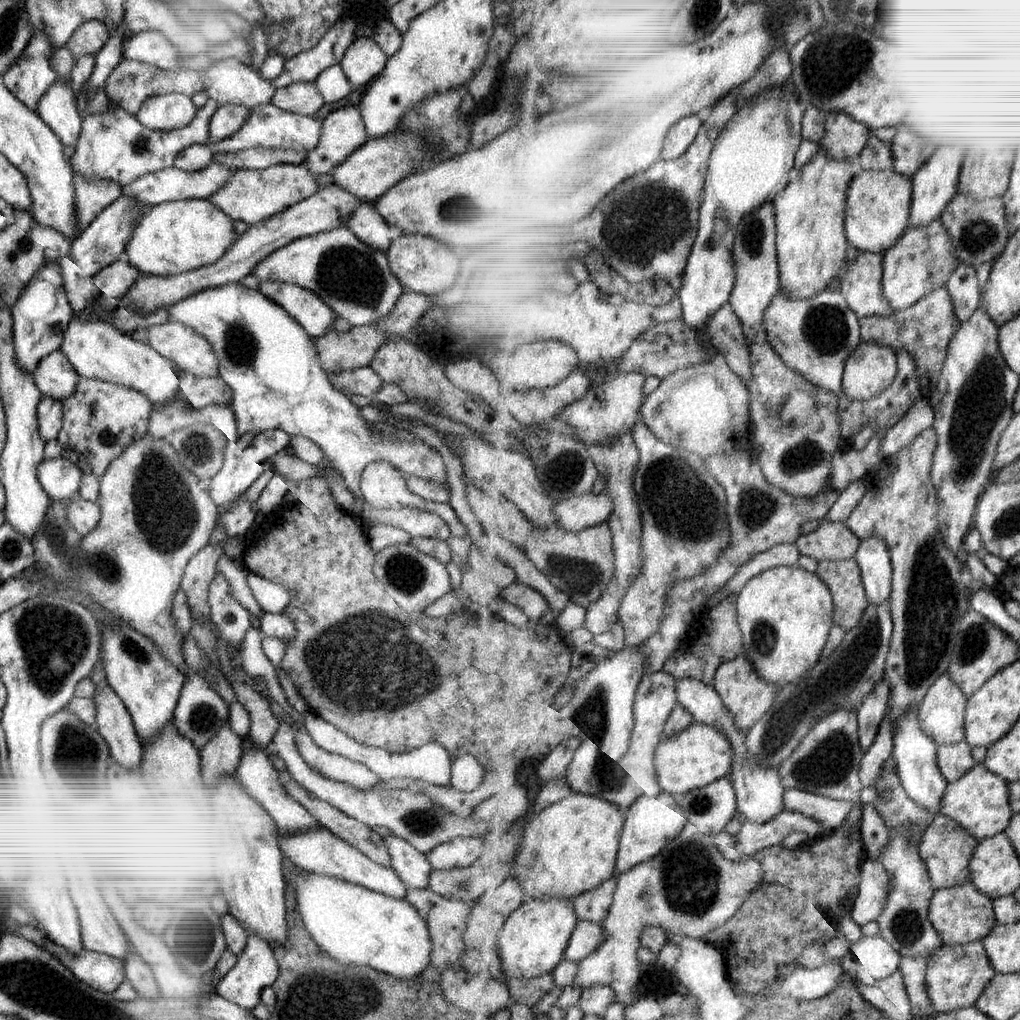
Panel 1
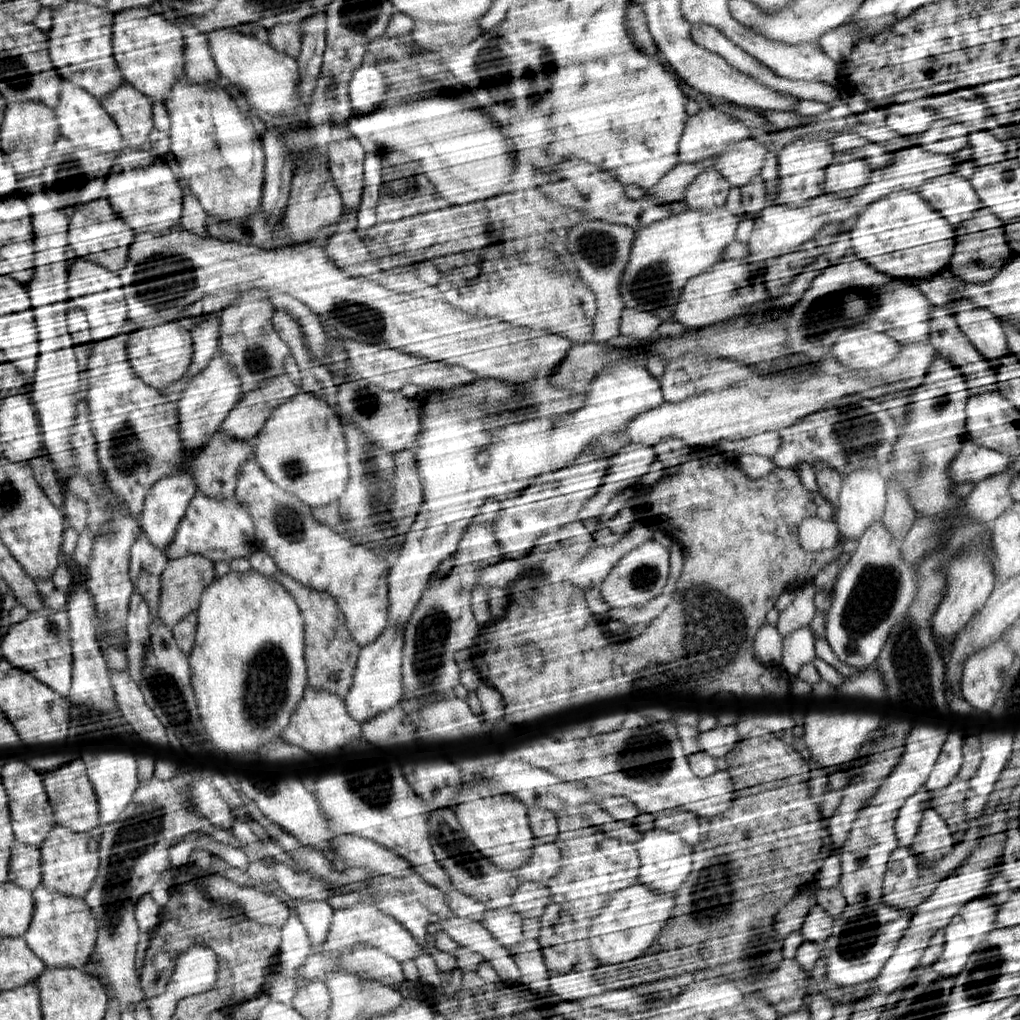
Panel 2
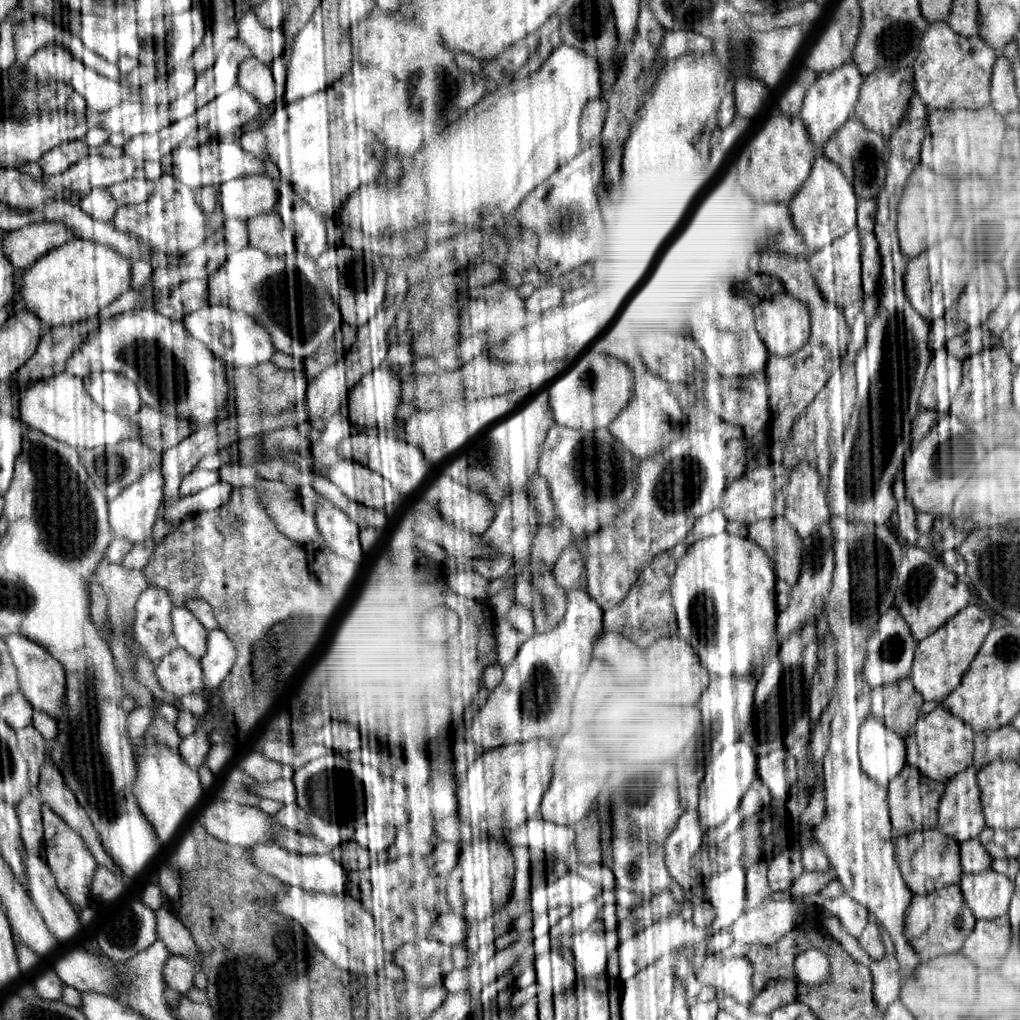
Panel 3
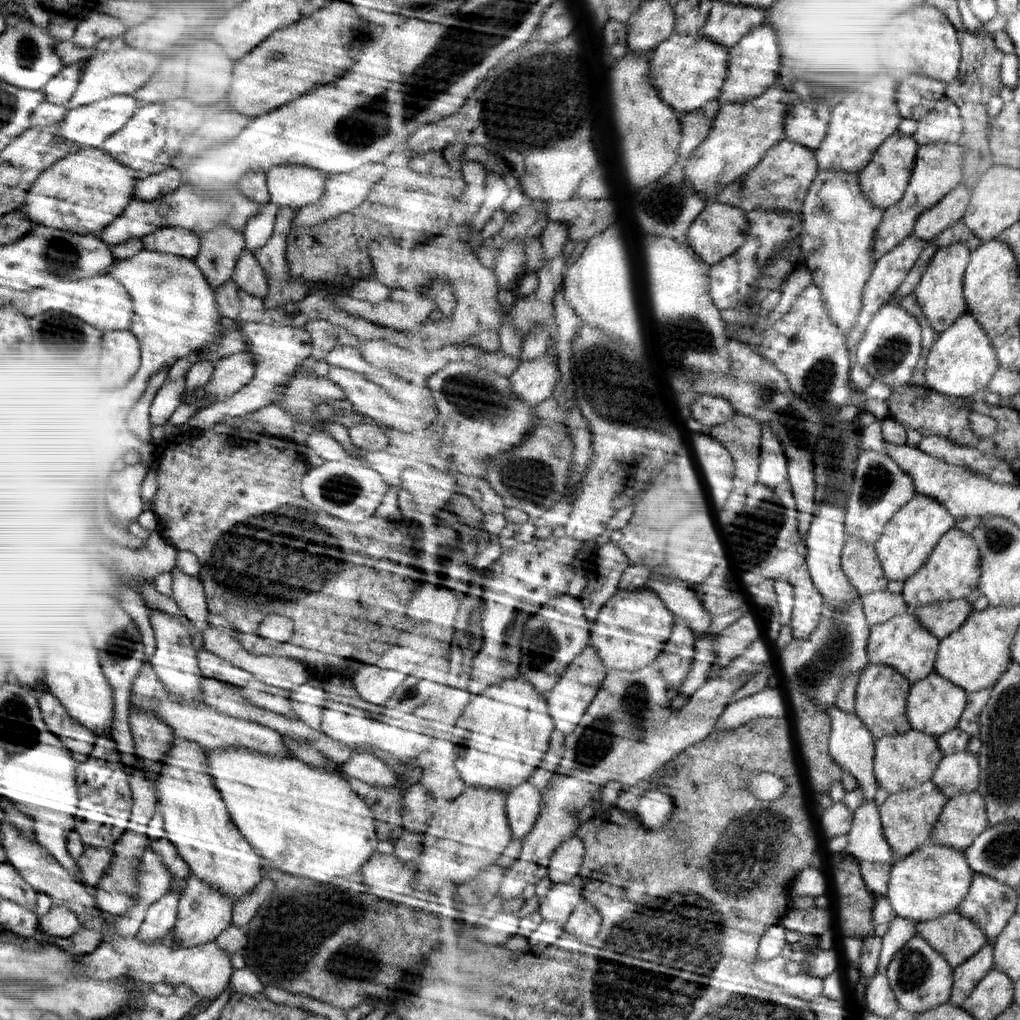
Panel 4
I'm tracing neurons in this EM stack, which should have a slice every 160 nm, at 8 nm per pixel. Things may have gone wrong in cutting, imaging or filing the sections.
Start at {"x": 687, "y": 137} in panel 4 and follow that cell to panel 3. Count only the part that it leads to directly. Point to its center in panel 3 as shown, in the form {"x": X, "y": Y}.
{"x": 768, "y": 404}

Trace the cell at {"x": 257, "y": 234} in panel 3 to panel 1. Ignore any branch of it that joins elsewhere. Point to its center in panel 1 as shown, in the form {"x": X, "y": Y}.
{"x": 369, "y": 228}

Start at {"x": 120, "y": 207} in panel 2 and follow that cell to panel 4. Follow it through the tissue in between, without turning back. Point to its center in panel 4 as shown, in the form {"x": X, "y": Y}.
{"x": 688, "y": 68}

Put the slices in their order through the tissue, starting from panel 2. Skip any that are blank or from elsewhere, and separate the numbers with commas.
2, 3, 1, 4

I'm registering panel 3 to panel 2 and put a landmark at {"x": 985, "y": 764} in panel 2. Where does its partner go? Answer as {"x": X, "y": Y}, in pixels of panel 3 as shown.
{"x": 30, "y": 860}

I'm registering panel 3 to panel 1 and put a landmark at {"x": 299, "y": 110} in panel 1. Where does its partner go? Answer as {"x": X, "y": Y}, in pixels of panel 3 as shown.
{"x": 197, "y": 139}

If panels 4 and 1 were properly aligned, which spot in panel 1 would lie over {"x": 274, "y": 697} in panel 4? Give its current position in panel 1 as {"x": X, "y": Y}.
{"x": 341, "y": 793}

